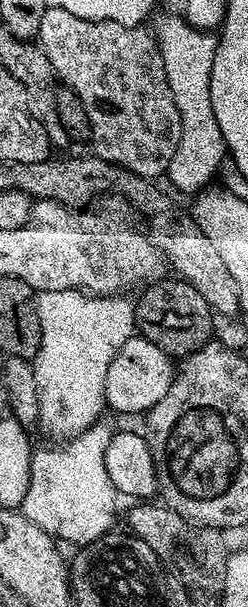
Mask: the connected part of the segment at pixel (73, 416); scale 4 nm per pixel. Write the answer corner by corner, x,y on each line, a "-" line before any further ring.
80,290
41,291
37,295
39,314
39,348
32,359
36,397
39,401
37,425
50,440
69,440
80,436
99,421
101,410
107,409
104,380
108,380
108,364
130,338
135,337
135,303
126,296
95,296

